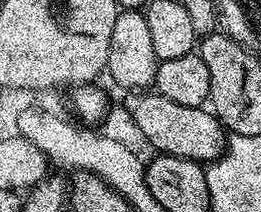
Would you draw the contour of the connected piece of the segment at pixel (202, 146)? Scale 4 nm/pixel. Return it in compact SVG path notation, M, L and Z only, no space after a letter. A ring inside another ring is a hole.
M133 92L128 95L125 106L129 109L128 121L137 125L137 130L154 146L157 154L170 154L180 158L190 158L193 162L208 164L214 162L225 148L227 131L217 120L216 114L200 106L175 104L175 100L167 100L167 96L156 92Z

